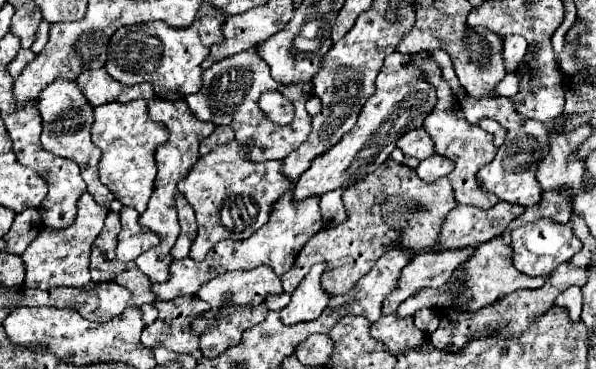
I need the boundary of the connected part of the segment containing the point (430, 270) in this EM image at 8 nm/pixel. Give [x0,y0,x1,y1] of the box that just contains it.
[384,247,474,315]

